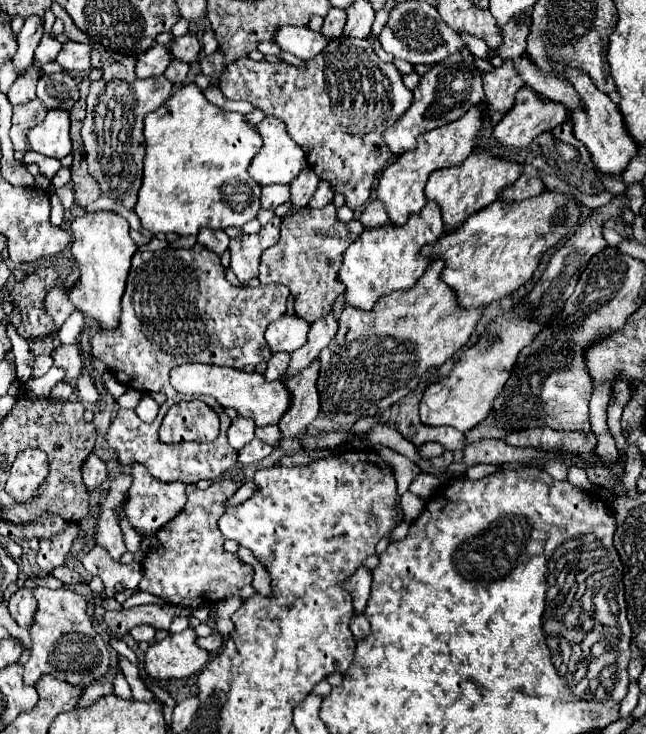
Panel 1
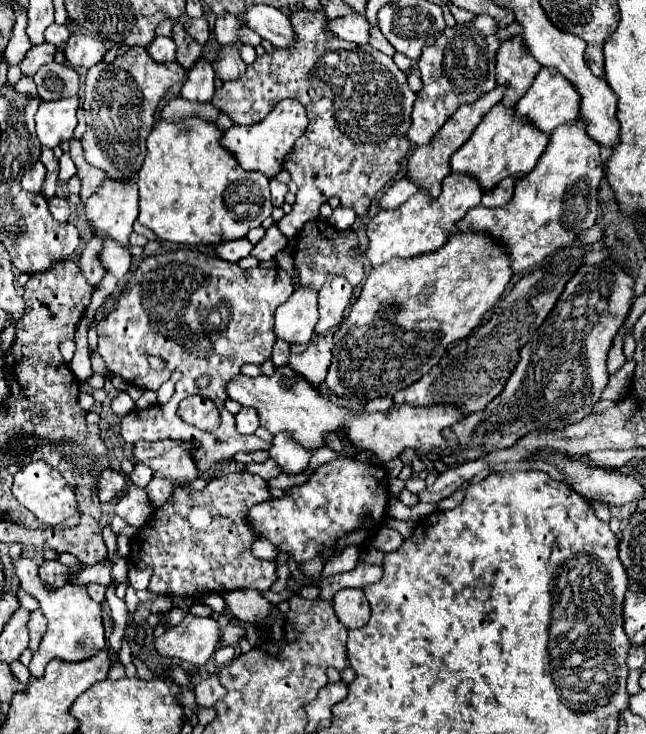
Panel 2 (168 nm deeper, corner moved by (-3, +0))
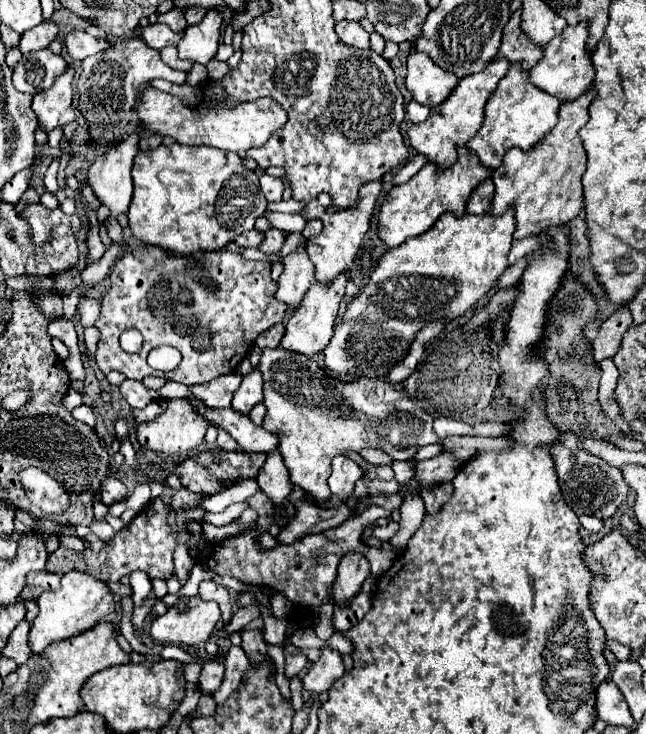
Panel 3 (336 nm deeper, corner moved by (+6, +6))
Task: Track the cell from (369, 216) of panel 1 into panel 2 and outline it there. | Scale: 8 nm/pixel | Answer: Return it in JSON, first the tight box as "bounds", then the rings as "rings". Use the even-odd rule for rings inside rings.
{"bounds":[379,178,417,210],"rings":[[[401,178],[397,182],[393,182],[381,196],[379,200],[379,208],[381,210],[389,210],[389,208],[397,208],[401,206],[405,200],[409,200],[413,194],[417,192],[417,186],[411,184],[407,178]]]}

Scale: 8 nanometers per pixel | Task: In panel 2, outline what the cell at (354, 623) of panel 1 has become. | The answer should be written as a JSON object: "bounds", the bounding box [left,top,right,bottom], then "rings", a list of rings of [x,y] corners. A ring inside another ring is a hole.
{"bounds":[333,588,369,628],"rings":[[[361,588],[339,590],[333,598],[333,606],[341,624],[347,628],[361,628],[369,622],[369,604]]]}

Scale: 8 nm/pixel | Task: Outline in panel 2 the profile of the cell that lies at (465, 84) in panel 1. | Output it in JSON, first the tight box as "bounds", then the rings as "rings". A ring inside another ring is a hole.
{"bounds":[407,14,501,144],"rings":[[[483,14],[467,28],[457,24],[455,28],[443,30],[437,42],[425,48],[419,58],[423,88],[417,92],[411,114],[411,128],[407,130],[411,144],[429,144],[435,132],[441,130],[441,126],[461,104],[477,102],[477,98],[485,96],[495,88],[495,52],[501,44],[495,36],[495,30],[497,24],[493,22],[493,18]]]}

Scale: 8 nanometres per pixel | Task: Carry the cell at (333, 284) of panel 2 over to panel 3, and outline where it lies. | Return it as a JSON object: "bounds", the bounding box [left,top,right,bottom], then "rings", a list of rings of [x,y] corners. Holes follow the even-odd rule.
{"bounds":[301,180,382,282],"rings":[[[372,180],[368,184],[364,184],[360,188],[360,200],[348,208],[348,210],[338,210],[338,212],[332,212],[332,210],[324,210],[318,200],[312,200],[310,204],[306,204],[308,210],[303,210],[301,215],[307,220],[319,218],[324,222],[324,230],[318,238],[312,238],[308,240],[308,254],[310,254],[310,260],[314,262],[316,266],[316,280],[320,282],[330,282],[334,280],[340,272],[344,270],[350,270],[350,266],[354,264],[358,252],[360,252],[360,246],[362,246],[362,238],[364,234],[368,232],[370,228],[370,218],[374,214],[374,208],[376,208],[376,200],[382,192],[382,180]]]}

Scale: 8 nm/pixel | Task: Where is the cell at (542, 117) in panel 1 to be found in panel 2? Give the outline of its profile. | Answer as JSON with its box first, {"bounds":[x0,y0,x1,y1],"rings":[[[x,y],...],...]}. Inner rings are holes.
{"bounds":[515,68,579,134],"rings":[[[543,68],[537,78],[533,80],[531,88],[527,90],[527,94],[515,104],[515,116],[517,118],[527,118],[533,122],[533,126],[545,134],[551,134],[557,126],[561,124],[573,124],[579,116],[579,94],[577,90],[555,70],[551,68]]]}

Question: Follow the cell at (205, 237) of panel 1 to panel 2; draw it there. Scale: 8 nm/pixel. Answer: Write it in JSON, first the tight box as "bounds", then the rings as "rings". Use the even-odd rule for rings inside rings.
{"bounds":[213,238,253,262],"rings":[[[245,238],[239,240],[229,240],[229,242],[217,242],[217,246],[213,246],[213,252],[225,260],[225,262],[239,262],[241,258],[249,256],[253,244]]]}

